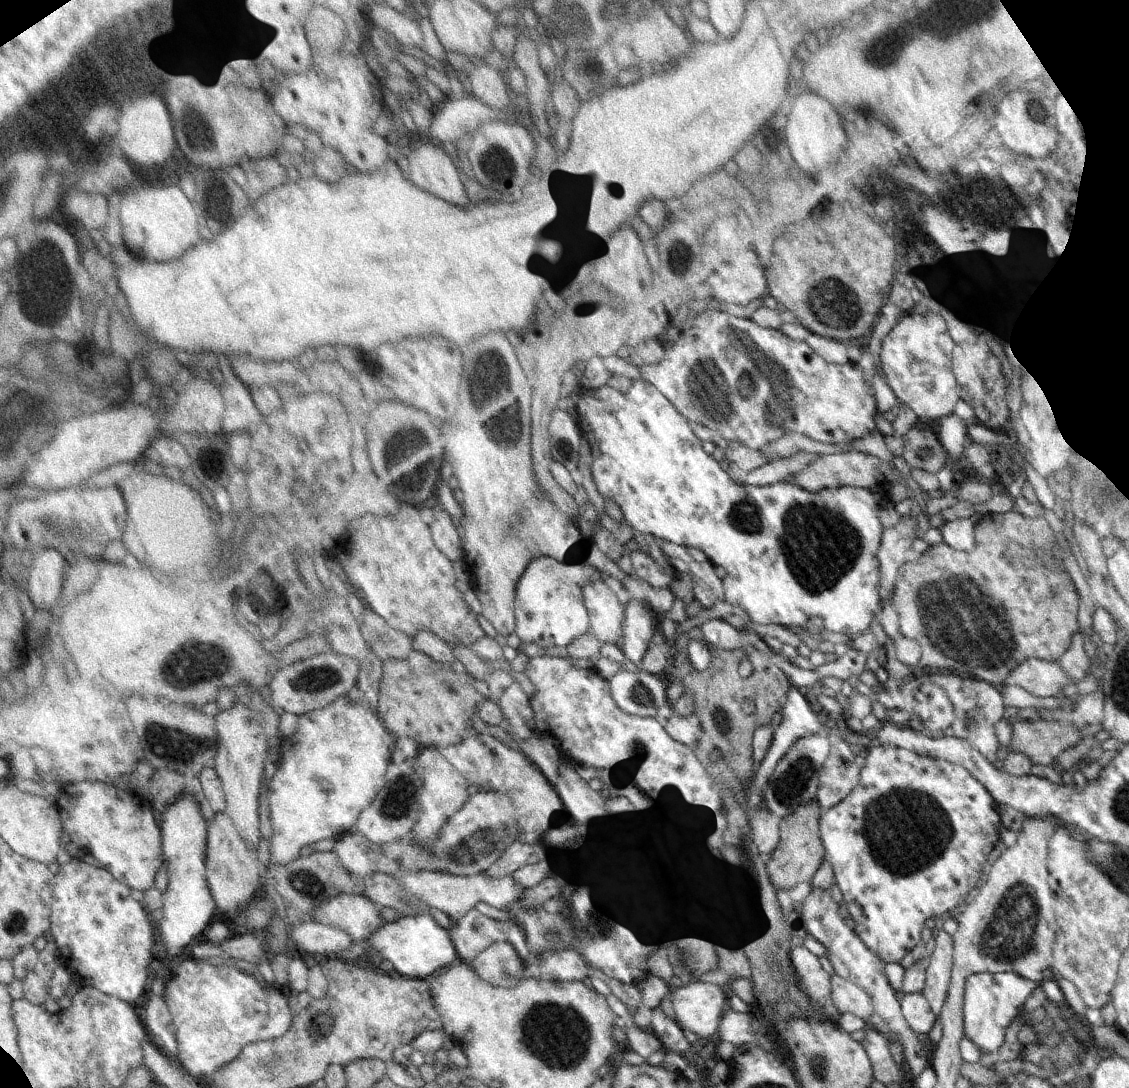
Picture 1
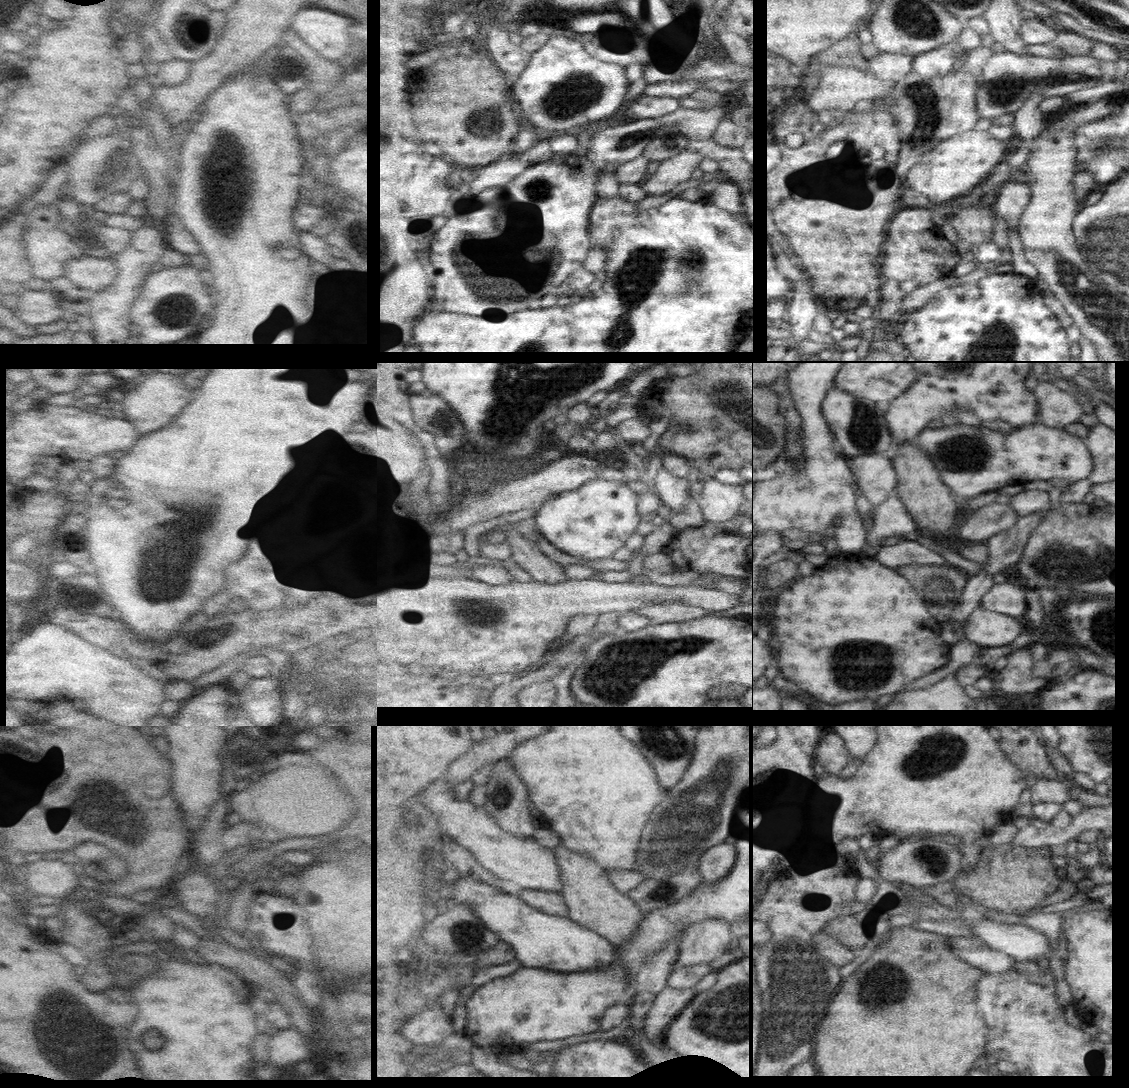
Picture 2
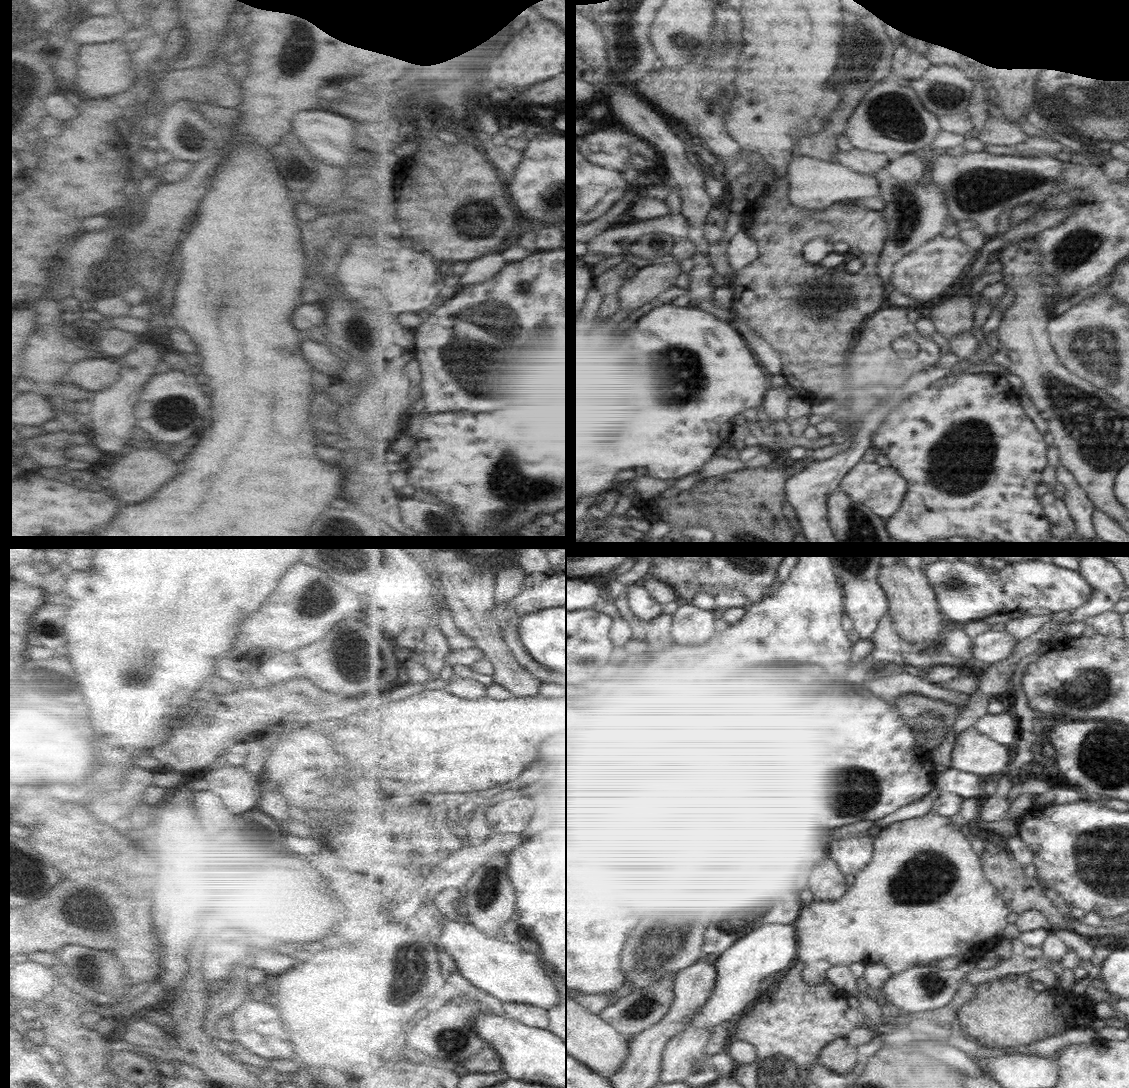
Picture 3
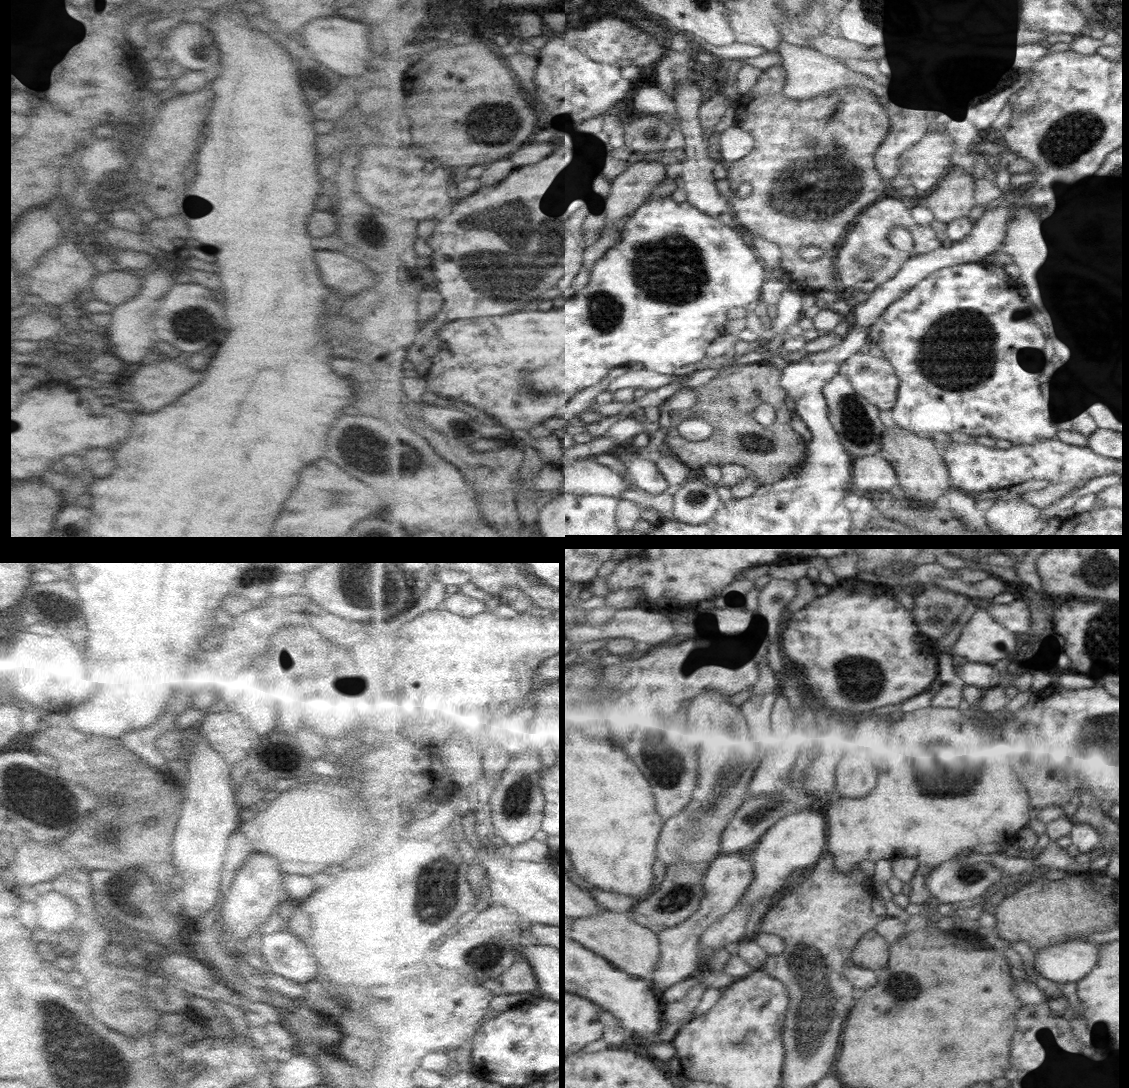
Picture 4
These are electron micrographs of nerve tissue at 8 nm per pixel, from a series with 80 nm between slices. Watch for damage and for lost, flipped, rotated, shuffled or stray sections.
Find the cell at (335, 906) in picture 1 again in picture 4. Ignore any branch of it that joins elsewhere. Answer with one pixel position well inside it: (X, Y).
(731, 876)

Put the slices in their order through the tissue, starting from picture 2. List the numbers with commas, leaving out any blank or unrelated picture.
2, 3, 4, 1

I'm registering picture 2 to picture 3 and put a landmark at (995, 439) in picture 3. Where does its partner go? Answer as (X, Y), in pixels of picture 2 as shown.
(1021, 338)

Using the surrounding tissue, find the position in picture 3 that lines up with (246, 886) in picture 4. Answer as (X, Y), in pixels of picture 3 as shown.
(221, 962)

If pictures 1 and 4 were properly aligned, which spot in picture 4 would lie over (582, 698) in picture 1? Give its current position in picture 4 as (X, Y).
(663, 561)

